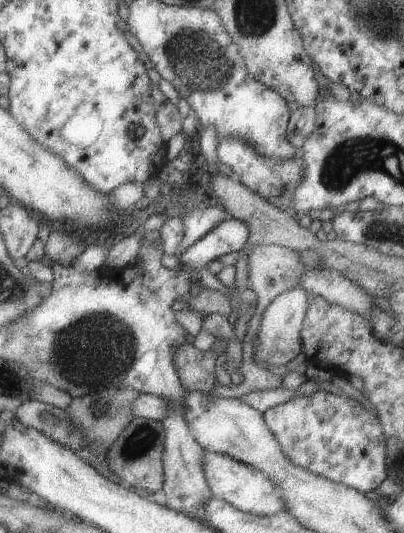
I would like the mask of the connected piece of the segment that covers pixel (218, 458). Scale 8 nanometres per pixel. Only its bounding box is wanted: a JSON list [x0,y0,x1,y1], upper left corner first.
[201,451,285,517]

